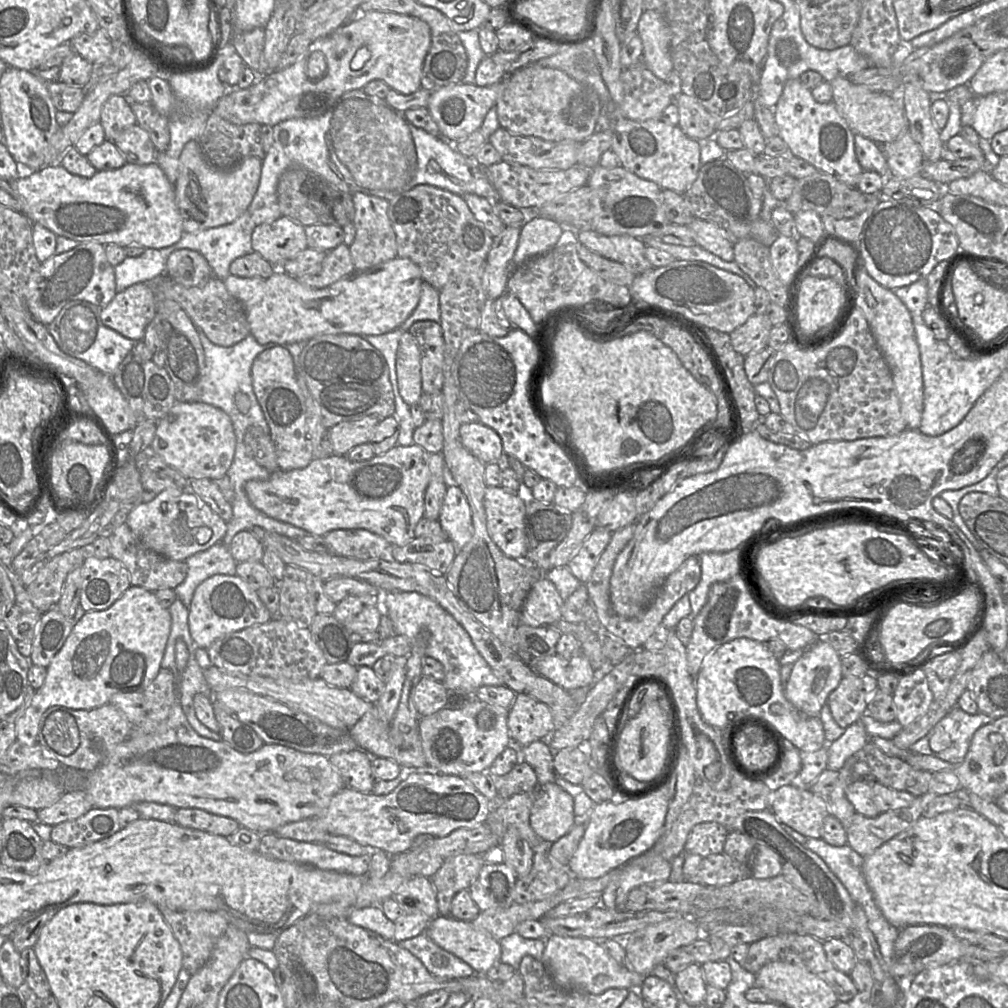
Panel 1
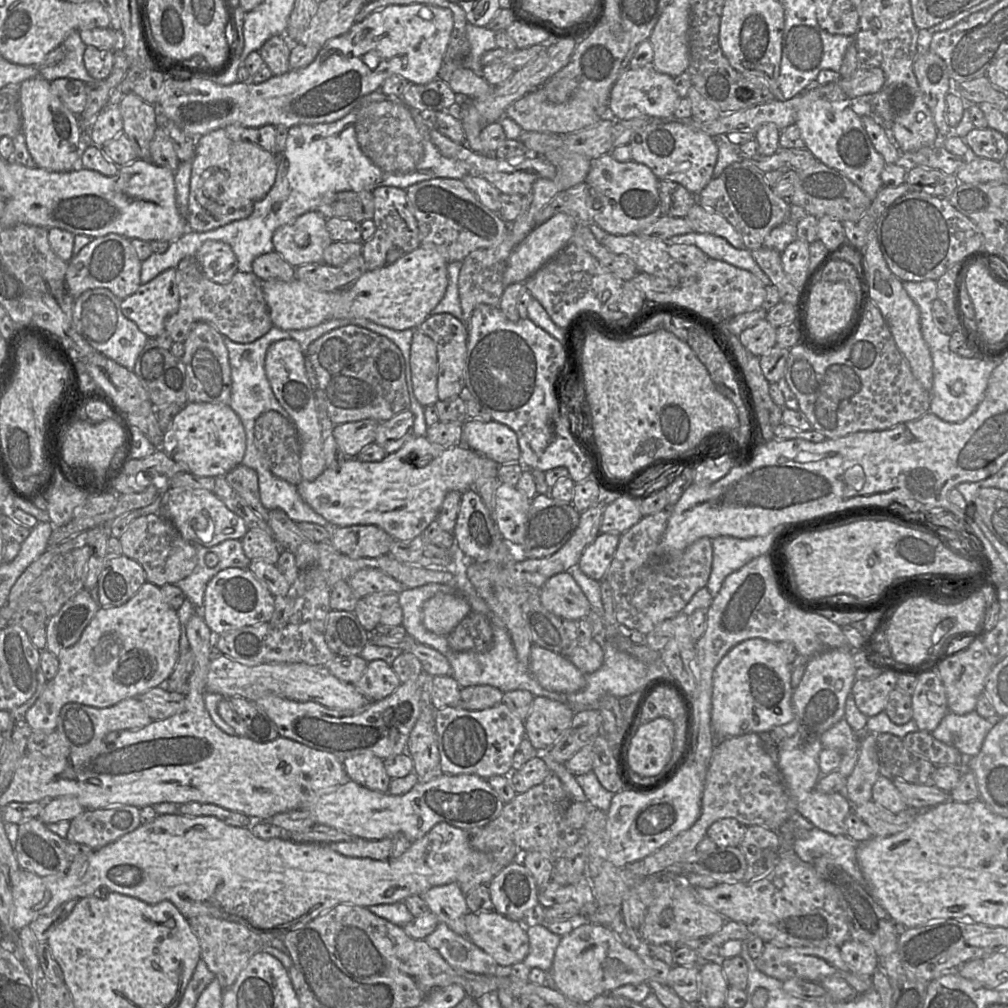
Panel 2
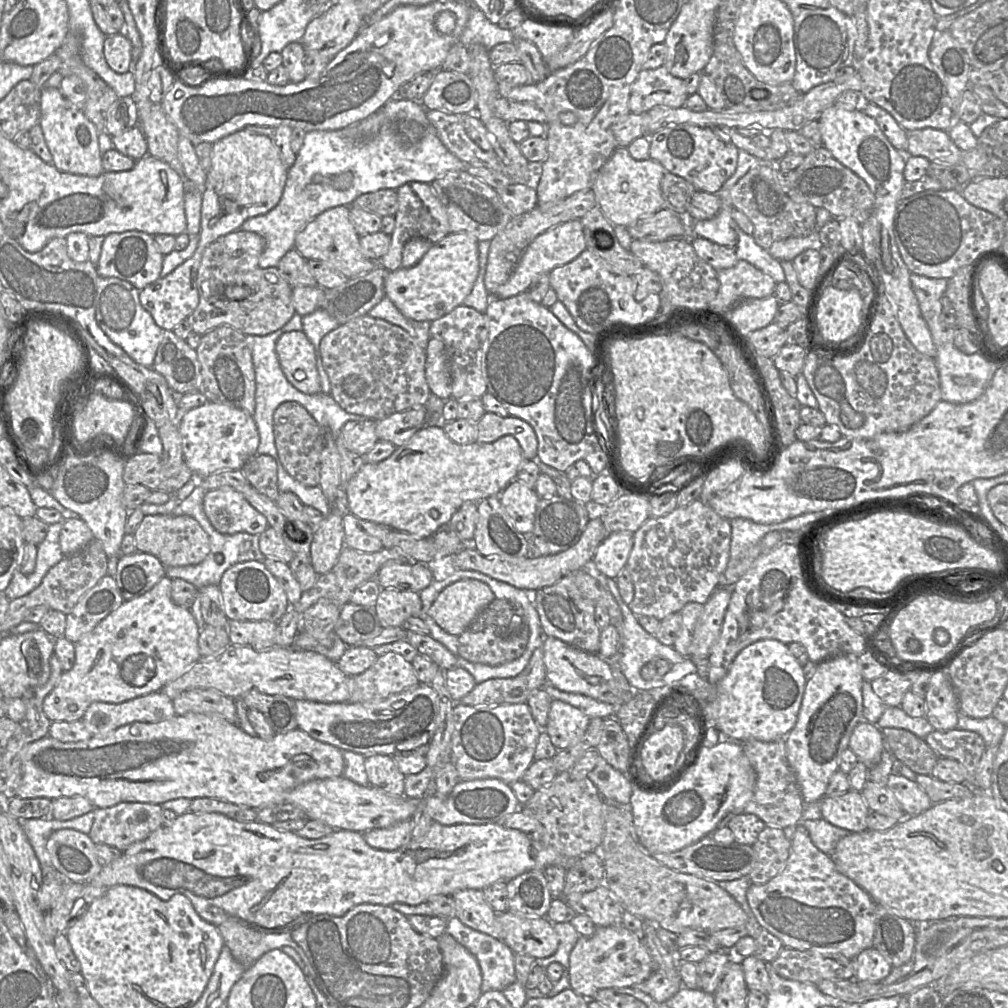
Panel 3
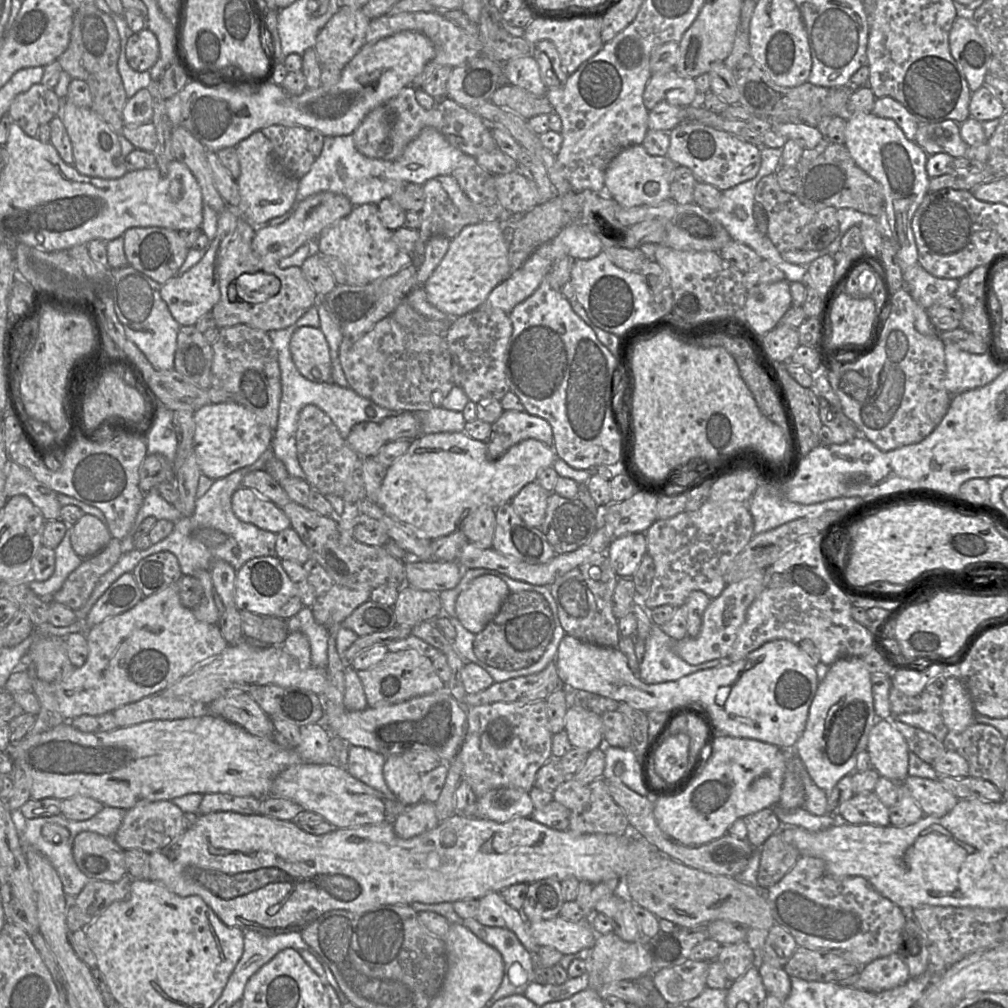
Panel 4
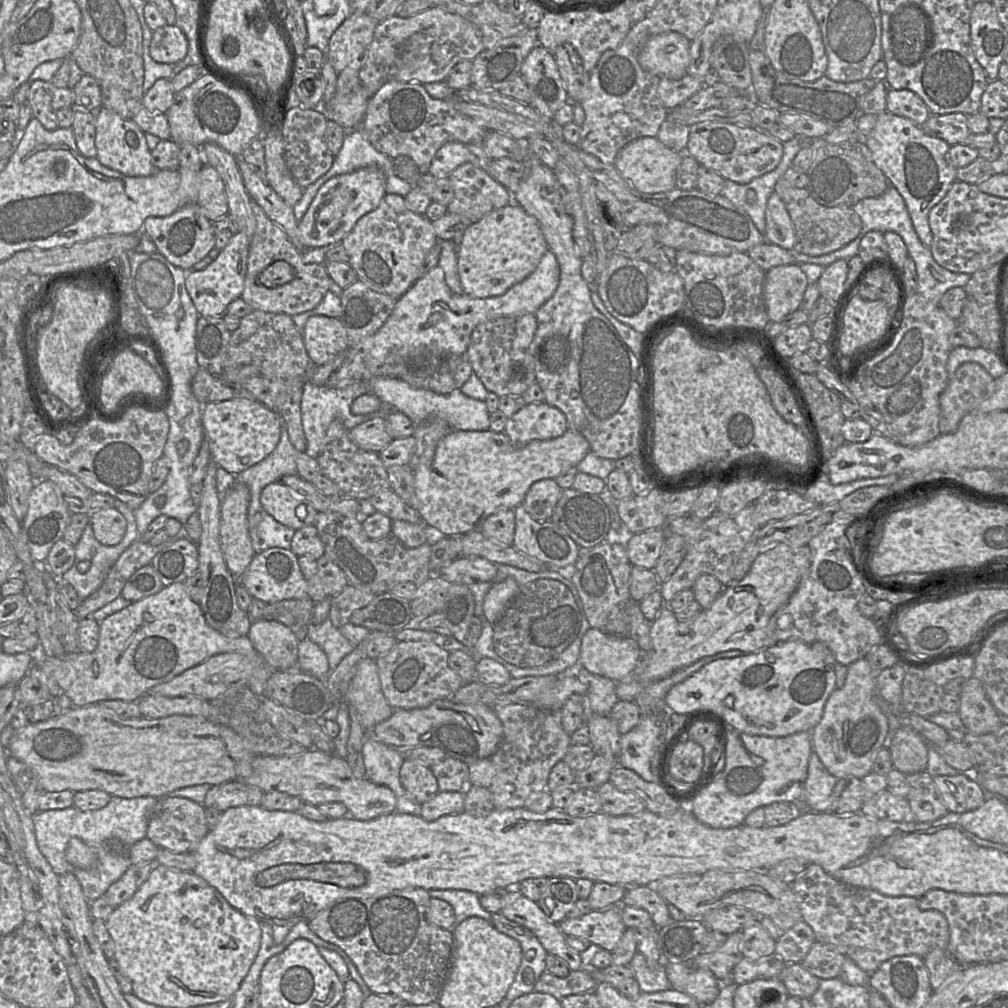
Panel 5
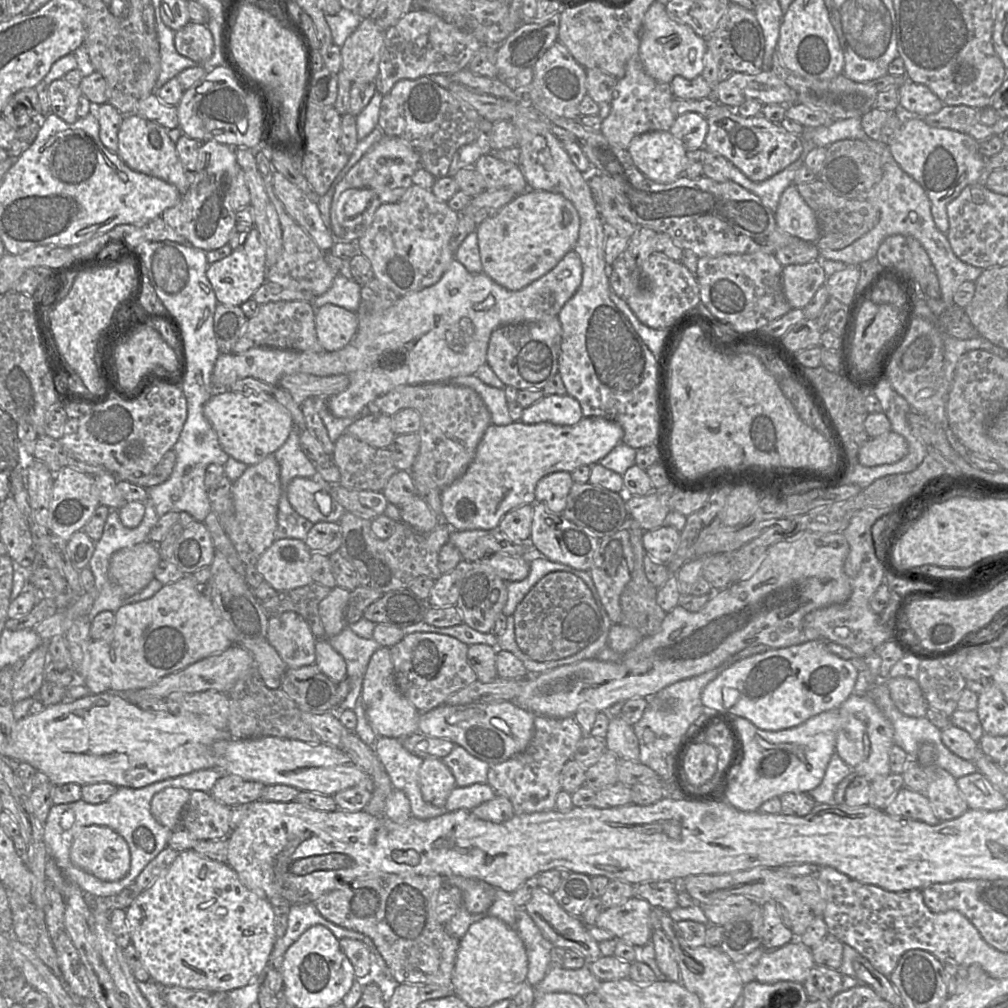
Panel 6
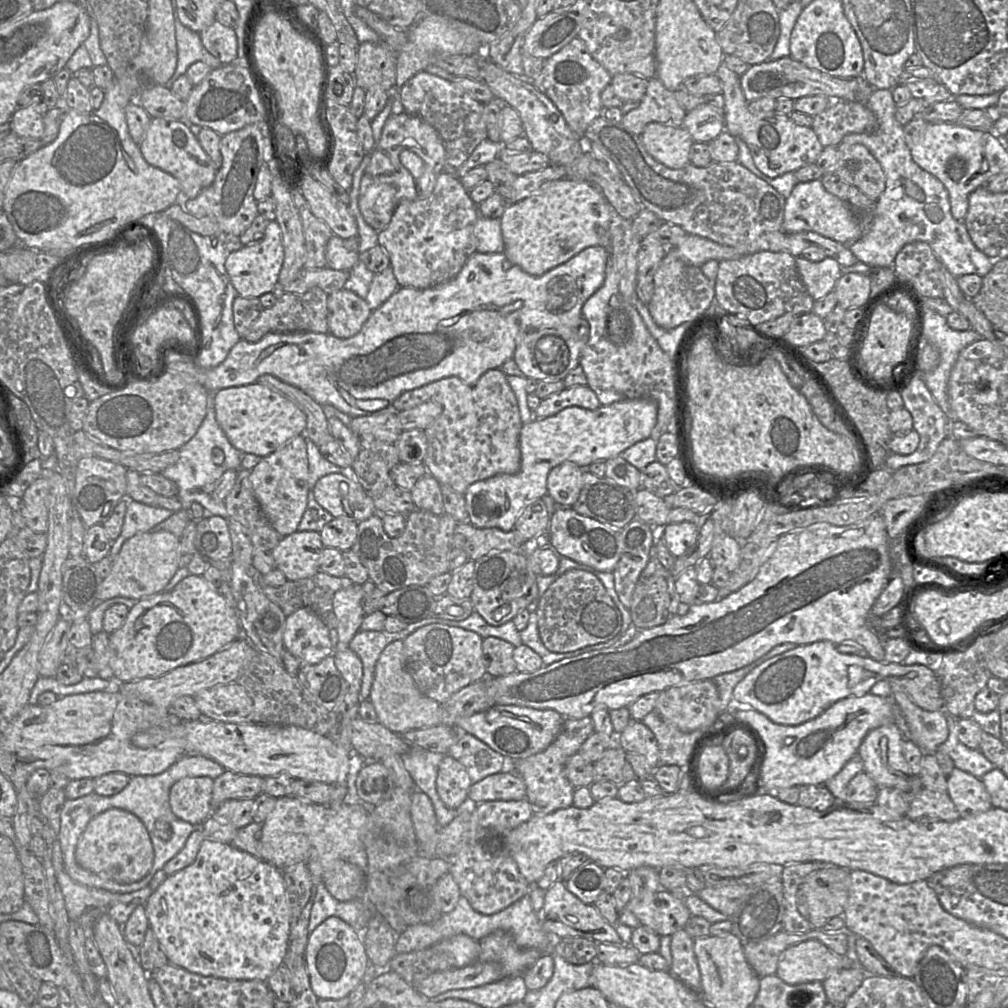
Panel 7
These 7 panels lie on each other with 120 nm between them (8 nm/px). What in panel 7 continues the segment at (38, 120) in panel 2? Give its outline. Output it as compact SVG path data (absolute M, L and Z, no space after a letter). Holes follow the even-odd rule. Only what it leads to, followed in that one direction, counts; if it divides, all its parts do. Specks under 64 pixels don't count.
M152 118L139 148L150 165L171 174L179 181L185 198L195 198L215 179L217 166L202 148L191 128L180 120Z

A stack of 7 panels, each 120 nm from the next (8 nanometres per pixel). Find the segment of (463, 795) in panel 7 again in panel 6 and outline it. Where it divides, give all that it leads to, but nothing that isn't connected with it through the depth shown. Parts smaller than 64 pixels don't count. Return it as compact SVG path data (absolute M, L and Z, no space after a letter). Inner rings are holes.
M425 759L419 769L422 798L435 807L444 807L448 796L456 788L455 778L442 759Z

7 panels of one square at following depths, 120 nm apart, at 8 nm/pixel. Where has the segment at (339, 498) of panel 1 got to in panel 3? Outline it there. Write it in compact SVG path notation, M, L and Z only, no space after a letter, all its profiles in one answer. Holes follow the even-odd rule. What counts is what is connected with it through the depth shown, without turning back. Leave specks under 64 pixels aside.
M426 424L390 457L379 463L365 463L347 482L345 491L348 510L350 514L360 519L382 524L419 538L429 538L442 525L449 522L463 503L478 502L500 494L516 479L525 460L518 441L511 435L493 443L457 444L447 436L442 427Z

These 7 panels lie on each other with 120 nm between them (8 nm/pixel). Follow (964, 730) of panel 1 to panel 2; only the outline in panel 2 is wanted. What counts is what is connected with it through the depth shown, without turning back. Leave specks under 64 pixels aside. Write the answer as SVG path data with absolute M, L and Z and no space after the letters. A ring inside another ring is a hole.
M975 710L963 715L948 712L931 735L955 747L966 757L976 756L983 741L1001 717L998 715L983 718Z

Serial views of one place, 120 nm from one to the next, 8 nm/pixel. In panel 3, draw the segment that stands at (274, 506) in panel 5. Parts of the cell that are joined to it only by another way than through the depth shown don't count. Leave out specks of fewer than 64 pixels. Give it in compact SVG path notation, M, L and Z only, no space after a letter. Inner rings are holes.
M232 488L208 491L203 509L213 528L222 534L246 532L259 535L269 528L265 516Z

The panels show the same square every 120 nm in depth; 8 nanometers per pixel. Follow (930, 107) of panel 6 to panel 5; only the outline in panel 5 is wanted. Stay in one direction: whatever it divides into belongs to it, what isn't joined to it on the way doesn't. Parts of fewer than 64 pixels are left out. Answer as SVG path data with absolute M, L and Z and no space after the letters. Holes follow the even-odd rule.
M907 89L888 90L886 111L908 118L920 127L931 116L924 101Z

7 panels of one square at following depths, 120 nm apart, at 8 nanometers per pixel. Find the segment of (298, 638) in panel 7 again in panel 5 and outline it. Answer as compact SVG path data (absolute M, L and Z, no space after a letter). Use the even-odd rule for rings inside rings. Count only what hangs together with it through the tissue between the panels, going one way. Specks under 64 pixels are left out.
M267 620L253 621L247 637L272 669L286 670L297 665L299 639L284 624Z

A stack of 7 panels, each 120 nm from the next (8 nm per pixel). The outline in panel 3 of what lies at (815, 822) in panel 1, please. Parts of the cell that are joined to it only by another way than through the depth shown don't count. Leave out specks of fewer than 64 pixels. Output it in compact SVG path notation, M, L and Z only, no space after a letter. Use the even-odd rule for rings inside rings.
M849 790L839 796L824 796L820 801L822 818L849 832L867 829L870 812L861 792Z

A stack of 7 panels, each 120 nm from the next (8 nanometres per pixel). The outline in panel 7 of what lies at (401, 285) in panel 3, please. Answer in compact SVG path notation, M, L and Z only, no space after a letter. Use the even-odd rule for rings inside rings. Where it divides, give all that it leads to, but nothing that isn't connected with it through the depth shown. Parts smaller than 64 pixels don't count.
M562 178L543 185L521 201L508 205L500 216L507 259L533 276L566 263L587 247L609 249L611 224L618 213L594 185Z

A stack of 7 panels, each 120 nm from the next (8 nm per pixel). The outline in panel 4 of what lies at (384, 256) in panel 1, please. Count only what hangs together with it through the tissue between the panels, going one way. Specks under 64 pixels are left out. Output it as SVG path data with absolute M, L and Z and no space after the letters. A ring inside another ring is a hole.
M452 175L437 176L426 181L422 186L425 201L420 211L421 225L418 231L419 237L422 237L423 241L432 235L443 235L452 239L466 226L479 222L472 201L460 188L458 182Z

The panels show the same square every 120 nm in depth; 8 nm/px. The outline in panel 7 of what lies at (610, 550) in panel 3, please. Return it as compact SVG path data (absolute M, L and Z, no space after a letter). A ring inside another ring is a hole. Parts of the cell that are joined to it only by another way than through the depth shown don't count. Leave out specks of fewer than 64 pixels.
M689 521L669 523L663 529L659 529L659 538L676 558L683 555L696 543L698 535L697 526Z

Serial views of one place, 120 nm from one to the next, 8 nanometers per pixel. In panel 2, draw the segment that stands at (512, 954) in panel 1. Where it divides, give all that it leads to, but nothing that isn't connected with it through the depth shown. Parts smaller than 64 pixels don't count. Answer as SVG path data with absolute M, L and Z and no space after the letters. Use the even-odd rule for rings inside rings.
M542 924L528 926L527 935L529 953L522 963L530 969L540 968L544 971L550 971L561 936L552 933Z

